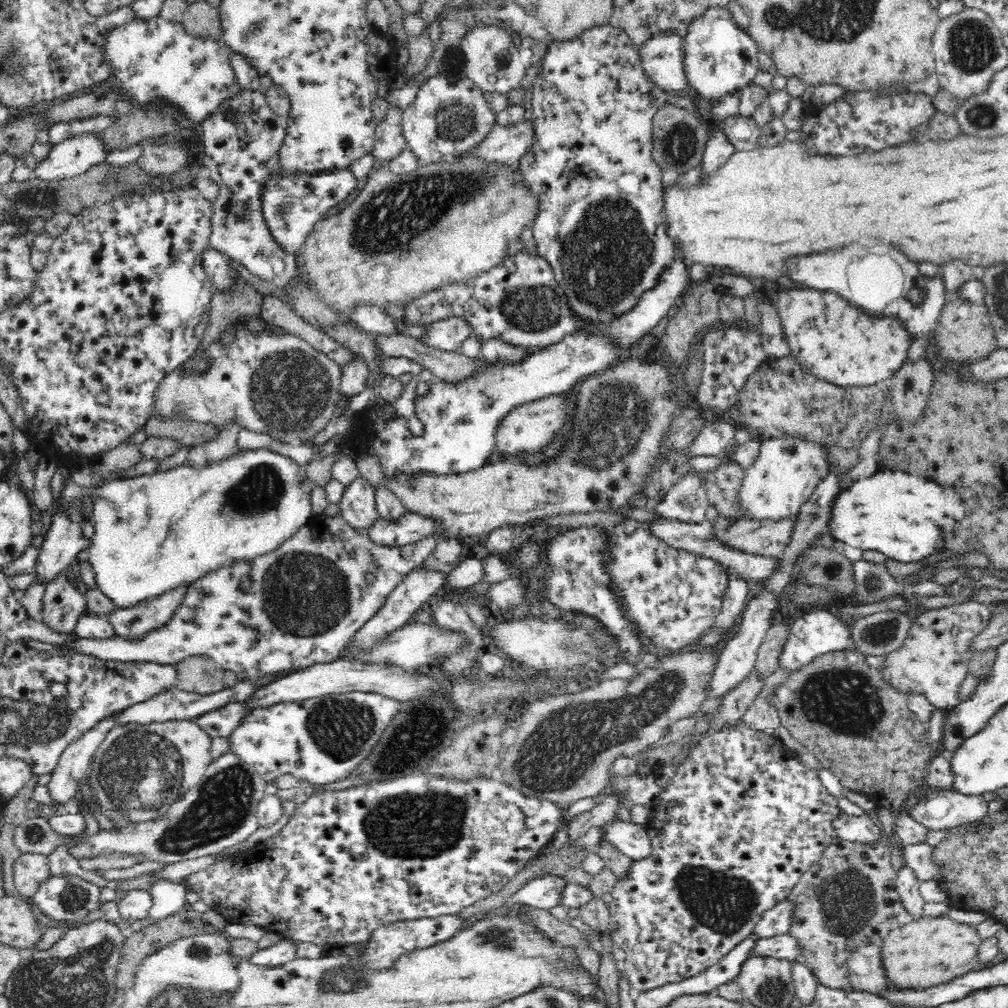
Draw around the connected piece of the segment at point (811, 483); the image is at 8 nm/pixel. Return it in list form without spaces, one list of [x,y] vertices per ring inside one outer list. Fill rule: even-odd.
[[[788,434],[761,438],[758,460],[745,470],[745,482],[740,495],[744,518],[782,520],[788,516],[798,516],[802,504],[808,501],[818,486],[834,472],[833,460],[832,446],[821,441]]]

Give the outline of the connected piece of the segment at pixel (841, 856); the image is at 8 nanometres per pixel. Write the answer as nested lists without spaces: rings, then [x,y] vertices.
[[[884,833],[881,834],[877,841],[871,843],[864,843],[858,841],[849,841],[841,839],[840,837],[834,837],[832,844],[826,847],[821,859],[817,863],[814,863],[810,870],[800,878],[798,884],[792,888],[788,899],[794,903],[794,920],[792,920],[792,926],[790,926],[789,933],[792,934],[800,942],[802,952],[805,953],[807,966],[816,977],[816,981],[820,984],[824,984],[833,989],[842,989],[845,991],[866,991],[873,994],[880,994],[880,992],[887,992],[890,990],[908,989],[908,988],[894,988],[893,981],[888,977],[885,968],[885,959],[883,958],[883,947],[885,938],[888,937],[896,928],[904,926],[905,923],[914,922],[917,918],[914,914],[906,910],[905,904],[902,903],[898,892],[895,888],[895,880],[897,878],[896,870],[894,870],[894,864],[892,864],[892,845],[888,839],[888,836]]]

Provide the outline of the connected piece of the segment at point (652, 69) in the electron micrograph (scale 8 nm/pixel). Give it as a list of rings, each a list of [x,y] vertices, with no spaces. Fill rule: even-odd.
[[[676,31],[660,34],[641,46],[646,76],[669,93],[690,87],[685,69],[685,38]]]

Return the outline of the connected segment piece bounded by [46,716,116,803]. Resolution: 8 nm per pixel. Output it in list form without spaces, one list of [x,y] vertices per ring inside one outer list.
[[[115,716],[111,718],[104,718],[104,720],[100,720],[92,730],[88,730],[84,736],[82,736],[79,740],[76,740],[73,744],[69,745],[69,748],[60,755],[58,764],[56,768],[53,770],[50,776],[50,782],[46,785],[48,788],[48,792],[50,792],[50,796],[58,802],[65,803],[72,798],[78,797],[78,783],[86,771],[88,770],[88,766],[91,764],[91,760],[94,756],[94,753],[102,744],[102,740],[105,738],[105,734],[116,724],[113,722]]]

